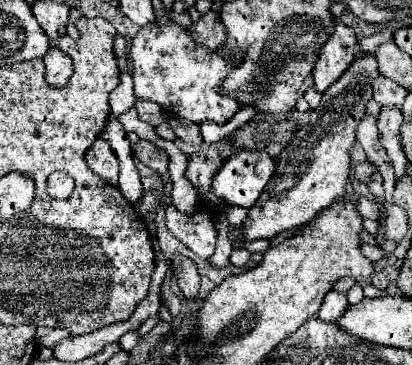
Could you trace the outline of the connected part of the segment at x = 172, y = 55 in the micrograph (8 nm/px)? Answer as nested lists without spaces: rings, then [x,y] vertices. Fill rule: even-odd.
[[[149,24],[141,28],[131,40],[129,56],[135,96],[139,100],[159,104],[167,114],[185,118],[195,124],[211,120],[223,126],[241,108],[239,100],[221,94],[225,76],[245,58],[245,52],[241,52],[239,48],[231,50],[227,60],[219,50],[209,50],[207,46],[197,44],[193,36],[177,24]]]

